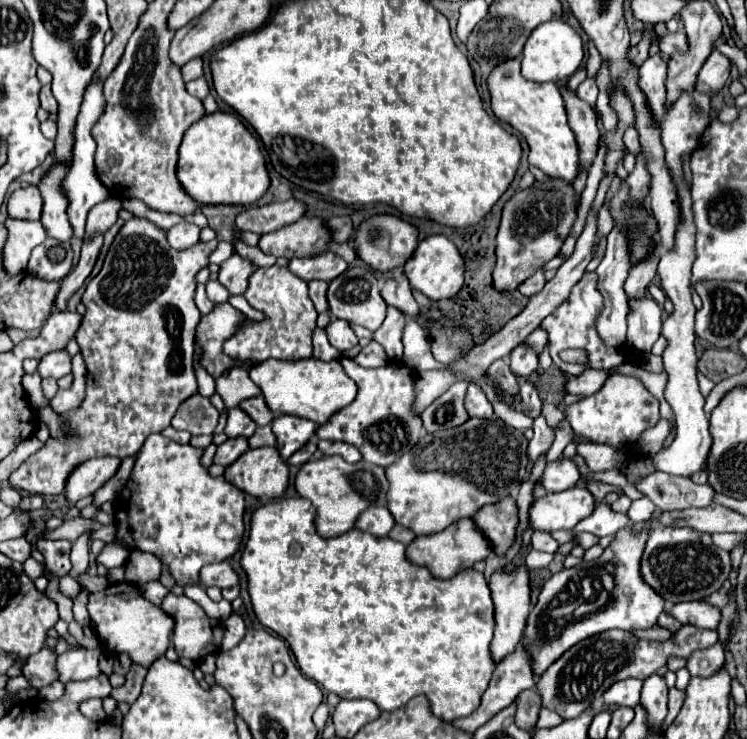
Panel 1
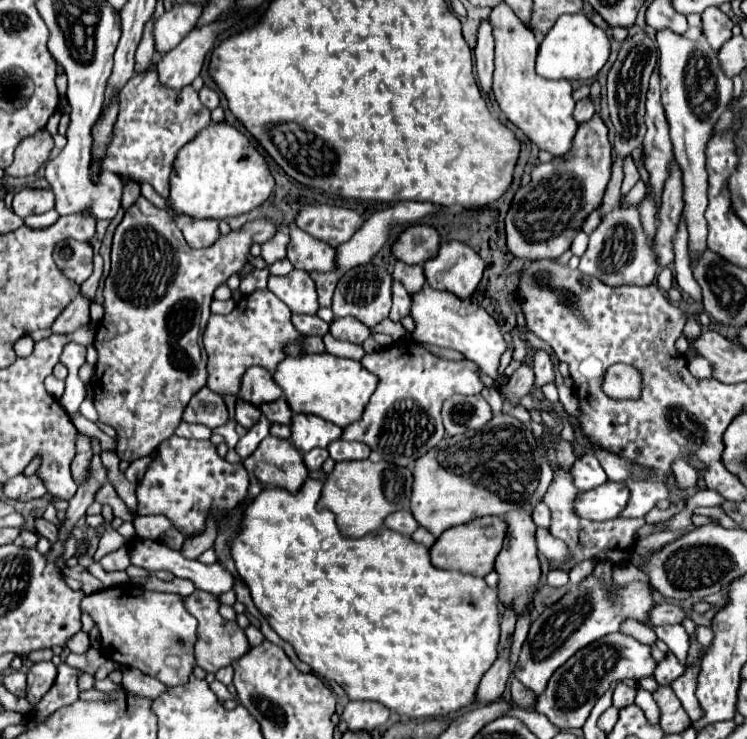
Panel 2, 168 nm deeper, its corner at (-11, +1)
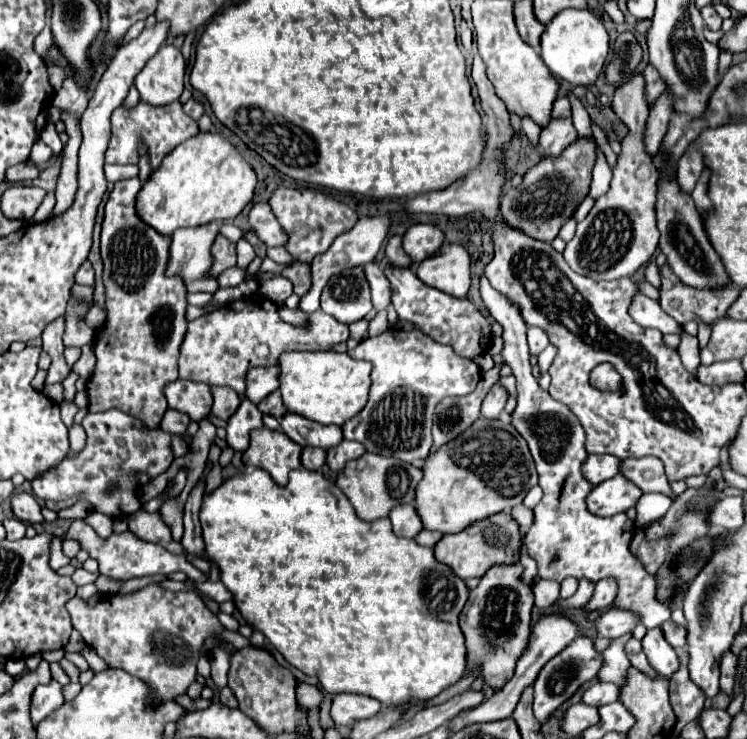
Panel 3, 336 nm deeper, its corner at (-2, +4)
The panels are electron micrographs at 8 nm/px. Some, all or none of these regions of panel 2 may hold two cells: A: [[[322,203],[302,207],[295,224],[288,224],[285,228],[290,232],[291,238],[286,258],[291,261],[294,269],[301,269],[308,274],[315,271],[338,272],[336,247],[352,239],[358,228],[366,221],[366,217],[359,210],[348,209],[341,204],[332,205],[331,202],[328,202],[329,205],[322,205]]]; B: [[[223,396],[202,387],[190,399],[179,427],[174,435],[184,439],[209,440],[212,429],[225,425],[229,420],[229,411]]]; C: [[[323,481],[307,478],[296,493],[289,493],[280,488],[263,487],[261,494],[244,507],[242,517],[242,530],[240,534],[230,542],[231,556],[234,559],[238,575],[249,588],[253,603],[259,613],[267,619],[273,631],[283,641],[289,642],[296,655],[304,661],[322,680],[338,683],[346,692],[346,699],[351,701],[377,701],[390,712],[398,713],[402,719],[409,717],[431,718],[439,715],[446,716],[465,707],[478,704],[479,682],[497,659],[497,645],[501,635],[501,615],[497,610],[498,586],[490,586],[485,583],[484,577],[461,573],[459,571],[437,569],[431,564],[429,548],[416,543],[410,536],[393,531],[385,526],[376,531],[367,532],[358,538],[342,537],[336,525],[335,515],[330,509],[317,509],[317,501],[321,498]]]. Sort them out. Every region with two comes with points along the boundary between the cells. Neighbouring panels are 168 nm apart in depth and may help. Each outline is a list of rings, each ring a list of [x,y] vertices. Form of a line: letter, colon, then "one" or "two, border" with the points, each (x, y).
A: two, border (295, 224), (312, 236), (335, 247)
B: two, border (182, 421), (200, 423), (211, 429)
C: one

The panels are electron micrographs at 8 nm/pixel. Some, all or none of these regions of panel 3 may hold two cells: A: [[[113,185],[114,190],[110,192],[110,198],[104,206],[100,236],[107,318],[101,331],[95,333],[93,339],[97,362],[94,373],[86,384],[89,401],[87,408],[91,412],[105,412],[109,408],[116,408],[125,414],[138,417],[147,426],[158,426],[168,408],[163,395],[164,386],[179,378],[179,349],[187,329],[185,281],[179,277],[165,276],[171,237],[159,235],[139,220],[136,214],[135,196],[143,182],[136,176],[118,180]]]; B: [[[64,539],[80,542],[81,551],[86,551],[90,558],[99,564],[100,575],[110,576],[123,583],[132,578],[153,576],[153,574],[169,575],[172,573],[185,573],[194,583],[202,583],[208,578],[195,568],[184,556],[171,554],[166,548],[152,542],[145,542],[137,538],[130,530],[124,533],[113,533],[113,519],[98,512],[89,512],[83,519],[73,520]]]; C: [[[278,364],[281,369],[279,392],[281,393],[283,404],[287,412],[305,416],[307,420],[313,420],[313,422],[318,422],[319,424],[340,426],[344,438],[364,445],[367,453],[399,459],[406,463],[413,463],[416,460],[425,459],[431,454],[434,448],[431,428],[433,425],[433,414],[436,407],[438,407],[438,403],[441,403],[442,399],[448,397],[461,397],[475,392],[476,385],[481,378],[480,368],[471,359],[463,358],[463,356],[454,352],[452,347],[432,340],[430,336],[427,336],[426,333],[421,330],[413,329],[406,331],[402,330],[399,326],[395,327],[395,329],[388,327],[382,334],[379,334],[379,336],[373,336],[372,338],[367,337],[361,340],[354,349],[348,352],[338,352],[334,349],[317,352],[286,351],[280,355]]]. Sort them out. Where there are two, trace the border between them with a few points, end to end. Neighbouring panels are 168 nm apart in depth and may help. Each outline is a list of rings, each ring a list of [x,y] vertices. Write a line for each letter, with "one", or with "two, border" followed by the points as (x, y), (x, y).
A: one
B: two, border (83, 518), (99, 536), (103, 537), (113, 533)
C: two, border (348, 352), (356, 359), (367, 360), (372, 365), (372, 369), (366, 403), (341, 427)

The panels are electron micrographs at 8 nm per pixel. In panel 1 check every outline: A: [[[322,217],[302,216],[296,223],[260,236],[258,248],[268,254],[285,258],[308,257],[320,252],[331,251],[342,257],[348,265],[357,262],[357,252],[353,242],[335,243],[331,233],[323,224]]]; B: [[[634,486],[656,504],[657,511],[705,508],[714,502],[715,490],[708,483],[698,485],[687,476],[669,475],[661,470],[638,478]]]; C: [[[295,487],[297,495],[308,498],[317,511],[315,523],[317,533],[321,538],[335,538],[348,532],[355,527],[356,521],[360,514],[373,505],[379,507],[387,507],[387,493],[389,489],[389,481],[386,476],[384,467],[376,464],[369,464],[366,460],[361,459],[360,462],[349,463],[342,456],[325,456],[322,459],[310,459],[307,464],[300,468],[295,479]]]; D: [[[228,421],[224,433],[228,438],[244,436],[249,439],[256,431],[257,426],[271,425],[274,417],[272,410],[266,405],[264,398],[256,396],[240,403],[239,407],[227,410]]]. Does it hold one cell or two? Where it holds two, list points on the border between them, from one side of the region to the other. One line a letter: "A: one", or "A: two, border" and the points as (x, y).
A: one
B: one
C: one
D: two, border (239, 406), (248, 416), (257, 425)

